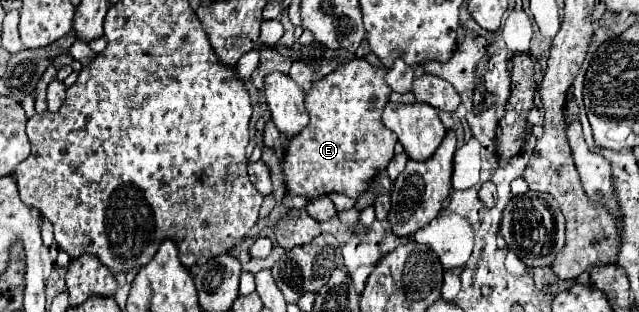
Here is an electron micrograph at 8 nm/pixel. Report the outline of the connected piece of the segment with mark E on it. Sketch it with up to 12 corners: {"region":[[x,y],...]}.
{"region":[[343,62],[305,94],[289,196],[357,198],[393,158],[385,68]]}

